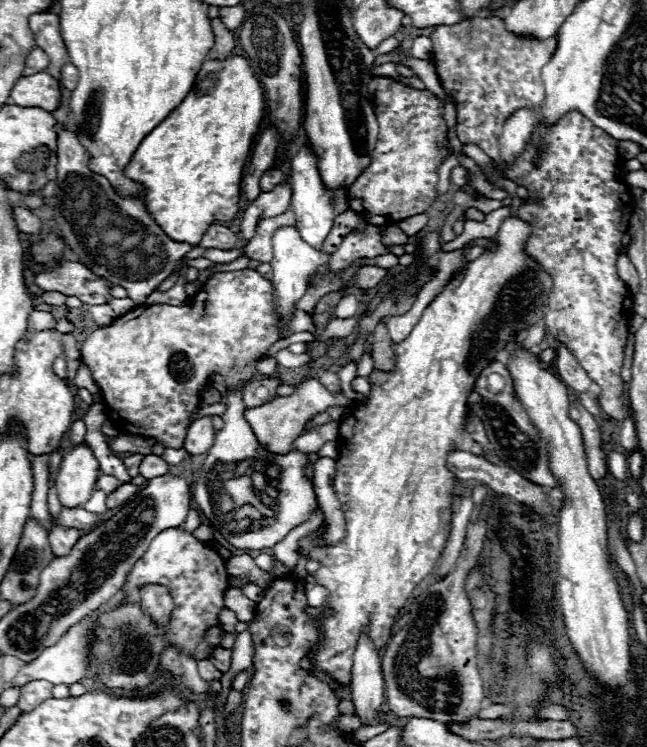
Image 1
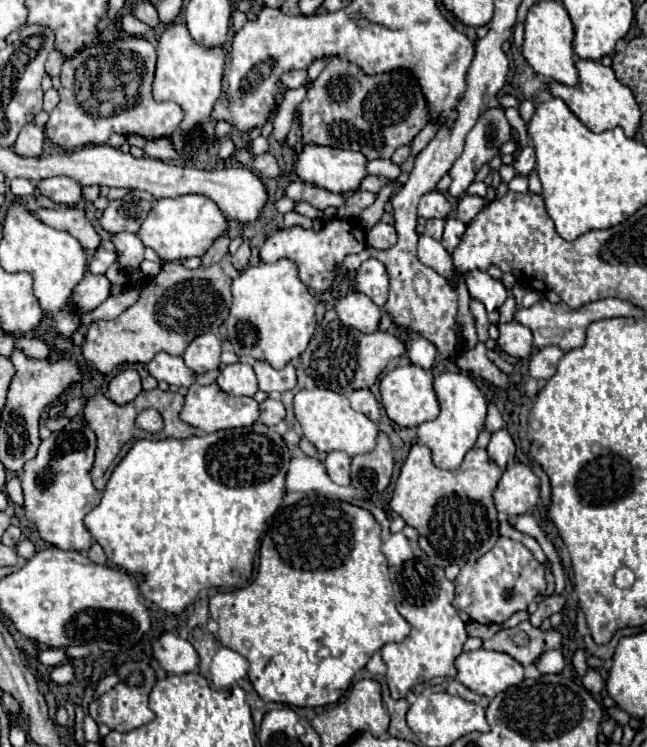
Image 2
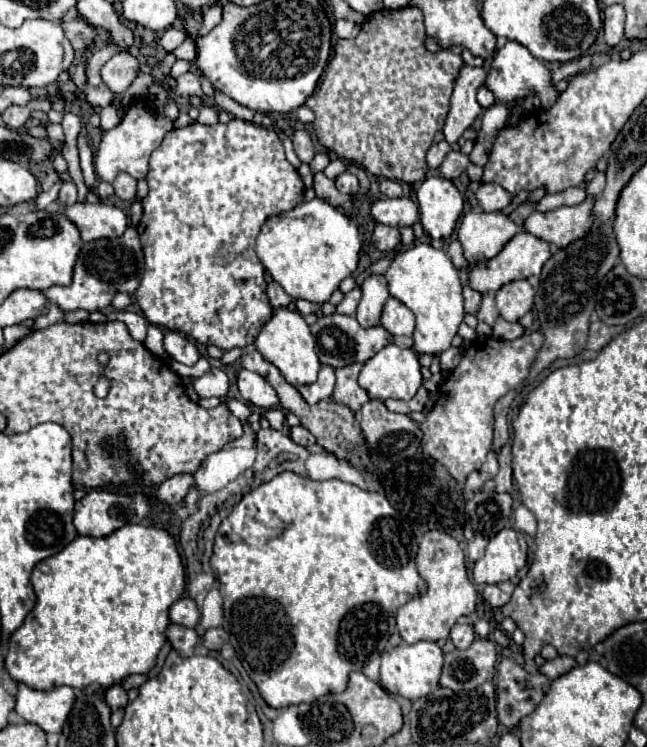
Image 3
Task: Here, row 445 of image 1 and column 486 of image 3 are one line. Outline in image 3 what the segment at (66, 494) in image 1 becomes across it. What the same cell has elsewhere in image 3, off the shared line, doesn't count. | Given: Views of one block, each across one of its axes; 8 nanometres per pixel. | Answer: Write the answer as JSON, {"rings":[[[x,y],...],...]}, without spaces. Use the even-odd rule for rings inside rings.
{"rings":[[[506,42],[506,46],[496,52],[496,56],[492,60],[492,68],[486,78],[486,86],[488,86],[488,90],[492,90],[496,100],[504,102],[504,104],[514,102],[516,98],[524,98],[528,94],[538,94],[542,100],[542,106],[548,108],[558,98],[558,90],[554,88],[554,84],[550,80],[550,70],[538,58],[534,58],[526,46],[522,46],[518,42]]]}

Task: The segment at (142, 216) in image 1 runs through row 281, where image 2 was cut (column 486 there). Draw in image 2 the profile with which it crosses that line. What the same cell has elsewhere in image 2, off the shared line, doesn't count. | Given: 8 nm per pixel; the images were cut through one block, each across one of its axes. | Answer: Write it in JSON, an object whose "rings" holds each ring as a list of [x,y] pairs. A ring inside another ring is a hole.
{"rings":[[[490,106],[490,108],[486,108],[486,110],[480,114],[476,126],[474,126],[474,128],[470,130],[470,134],[466,136],[464,152],[458,156],[458,160],[452,164],[452,168],[450,168],[450,172],[448,172],[450,178],[452,178],[452,184],[450,184],[450,188],[448,188],[448,194],[450,194],[450,196],[462,198],[462,196],[466,194],[468,186],[474,182],[476,172],[478,172],[486,162],[490,162],[494,156],[498,156],[498,154],[500,154],[500,148],[502,148],[506,142],[512,142],[512,126],[508,124],[504,112],[506,112],[506,110],[504,110],[502,106]]]}

